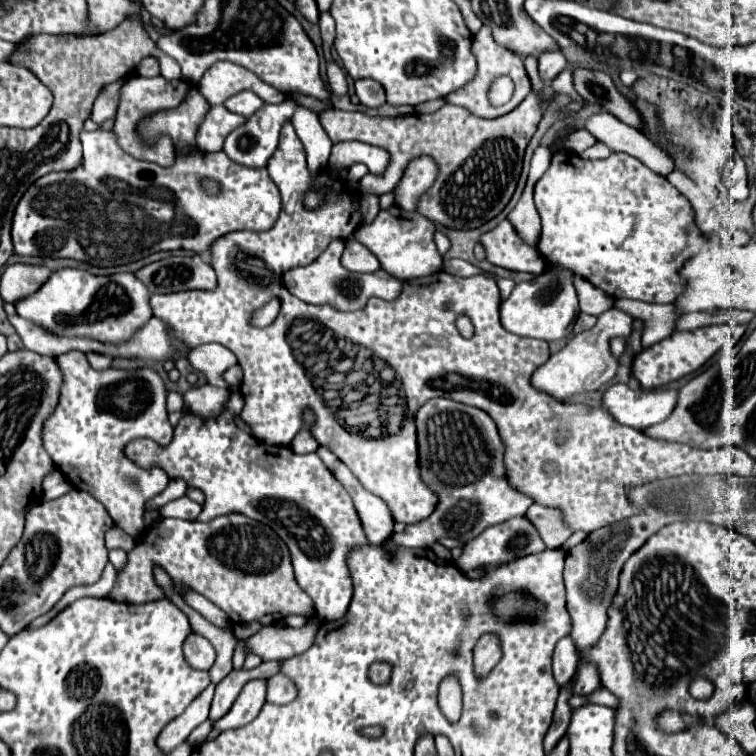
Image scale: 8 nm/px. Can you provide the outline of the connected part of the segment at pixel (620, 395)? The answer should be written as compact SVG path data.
M616 383L604 393L604 407L612 417L634 429L648 429L664 421L676 407L676 389L646 391L629 383Z

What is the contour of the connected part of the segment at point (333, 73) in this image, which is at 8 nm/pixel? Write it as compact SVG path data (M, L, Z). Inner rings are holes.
M328 63L328 85L336 95L344 95L348 91L346 87L346 75L336 63Z

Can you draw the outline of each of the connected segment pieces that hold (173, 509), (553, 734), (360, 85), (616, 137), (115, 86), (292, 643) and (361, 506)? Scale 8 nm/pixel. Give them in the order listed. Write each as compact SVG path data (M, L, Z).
M180 497L180 499L174 499L170 503L166 503L162 509L160 509L160 515L162 517L174 517L174 519L196 519L200 515L200 505L194 503L192 499L188 497Z
M572 679L560 689L553 714L552 723L544 737L544 751L550 753L566 733L569 726L572 709L569 706L569 699L572 696Z
M358 79L354 87L360 103L366 107L380 107L386 102L384 87L372 79Z
M610 113L590 115L584 127L612 151L622 151L640 159L648 169L658 175L668 175L674 169L674 161L662 149L658 149L640 131L624 125Z
M122 77L120 81L116 83L110 83L108 87L102 89L102 93L98 95L96 103L94 103L94 109L92 109L92 119L102 125L106 119L114 117L116 115L116 109L118 109L118 101L120 101L120 87L128 81L128 77Z
M308 623L302 629L292 627L262 627L256 635L246 641L238 641L234 649L234 669L242 669L248 653L262 657L262 661L290 659L304 653L316 635L316 623Z
M318 447L318 457L336 473L336 477L342 481L350 497L354 499L354 506L360 517L365 535L370 544L382 545L392 533L394 533L394 517L384 501L368 493L360 481L352 475L352 471L326 447Z

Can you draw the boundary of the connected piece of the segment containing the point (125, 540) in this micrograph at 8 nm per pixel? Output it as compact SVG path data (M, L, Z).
M112 527L110 531L106 531L106 547L108 549L124 549L130 551L134 547L134 539L128 537L120 527Z

